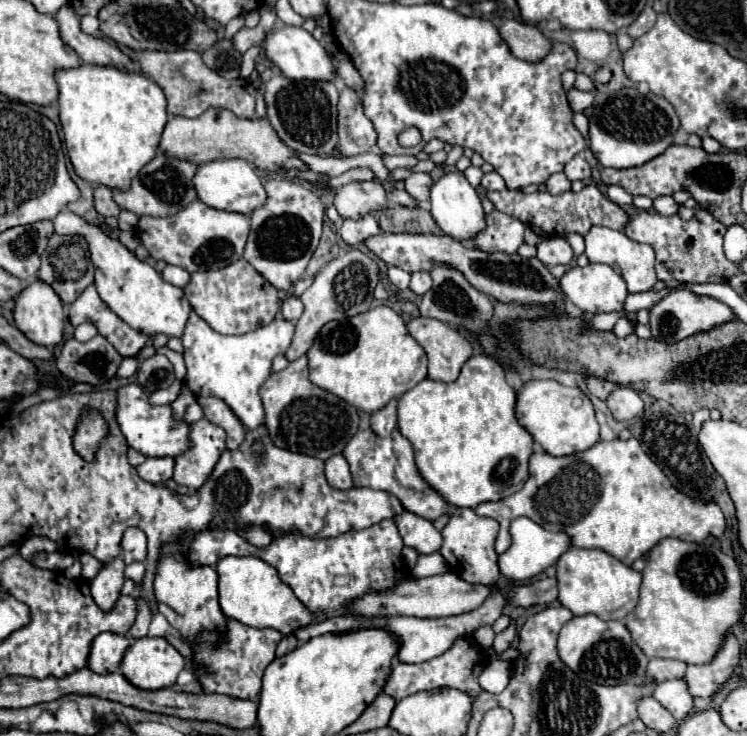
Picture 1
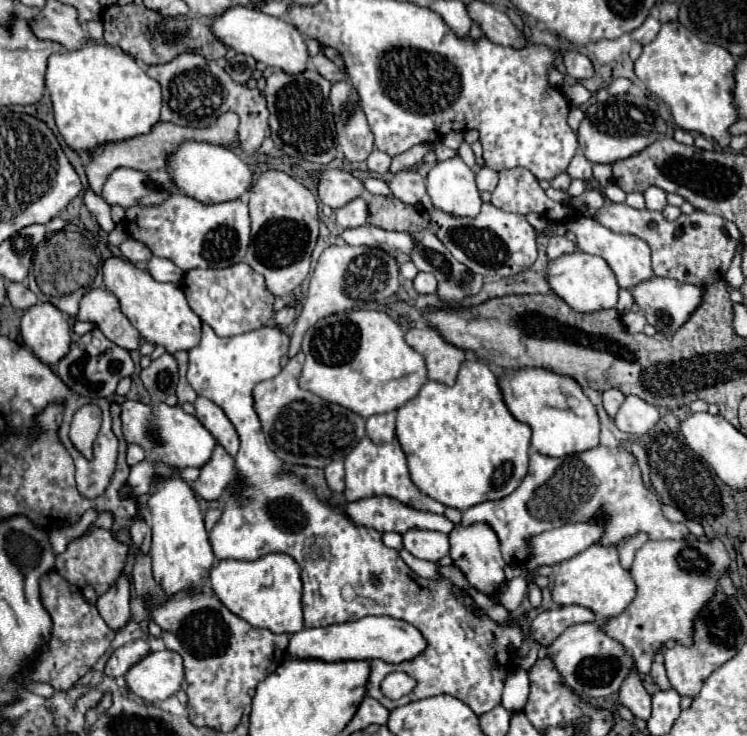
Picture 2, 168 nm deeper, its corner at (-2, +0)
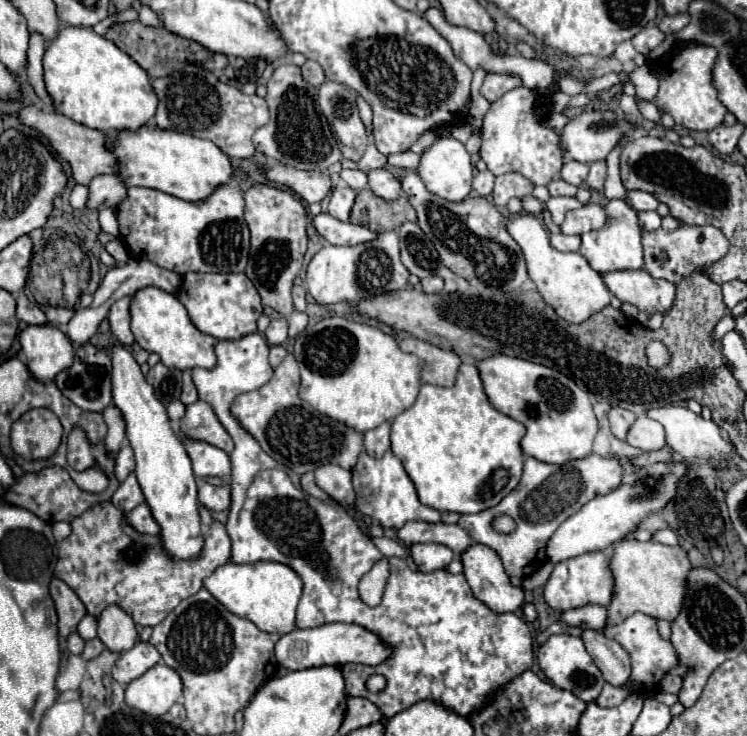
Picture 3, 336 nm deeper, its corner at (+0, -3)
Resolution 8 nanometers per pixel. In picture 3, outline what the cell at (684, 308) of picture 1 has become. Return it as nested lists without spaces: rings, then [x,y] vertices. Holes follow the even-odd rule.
[[[637,269],[637,271],[609,271],[603,277],[603,283],[607,285],[609,293],[613,293],[619,301],[623,303],[631,303],[635,307],[639,307],[641,311],[653,315],[655,311],[667,313],[673,305],[675,299],[675,285],[665,281],[665,279],[653,279],[645,269]]]

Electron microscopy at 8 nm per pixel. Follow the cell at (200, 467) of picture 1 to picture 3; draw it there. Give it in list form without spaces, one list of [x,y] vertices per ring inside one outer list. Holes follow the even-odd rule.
[[[203,483],[199,487],[199,501],[211,511],[227,511],[231,505],[229,487],[215,487],[215,485]]]

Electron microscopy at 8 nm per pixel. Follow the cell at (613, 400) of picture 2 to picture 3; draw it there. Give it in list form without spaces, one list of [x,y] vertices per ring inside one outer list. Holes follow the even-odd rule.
[[[613,407],[613,409],[609,411],[611,433],[613,433],[617,439],[625,441],[625,439],[627,439],[627,431],[629,431],[629,427],[635,423],[635,419],[637,419],[635,413],[631,413],[631,411],[627,411],[627,409],[621,409],[621,407]]]

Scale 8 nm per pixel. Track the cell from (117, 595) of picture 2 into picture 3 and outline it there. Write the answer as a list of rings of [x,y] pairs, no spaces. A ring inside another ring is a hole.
[[[109,605],[97,623],[97,637],[111,653],[129,651],[137,643],[133,619],[117,605]]]

